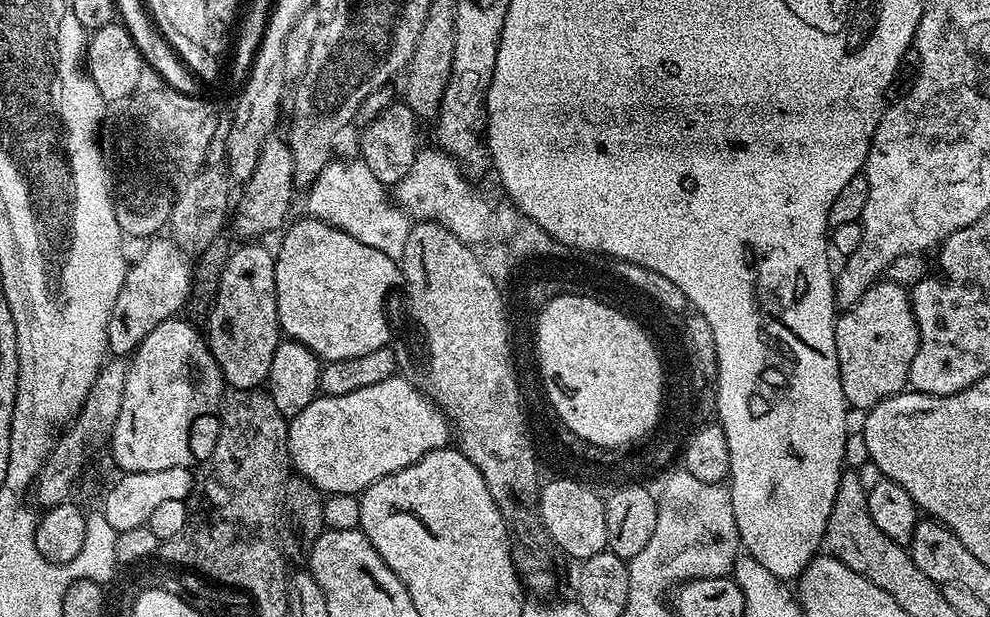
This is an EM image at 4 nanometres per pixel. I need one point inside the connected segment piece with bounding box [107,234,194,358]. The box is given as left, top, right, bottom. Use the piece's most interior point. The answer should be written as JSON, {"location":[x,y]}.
{"location":[159,282]}

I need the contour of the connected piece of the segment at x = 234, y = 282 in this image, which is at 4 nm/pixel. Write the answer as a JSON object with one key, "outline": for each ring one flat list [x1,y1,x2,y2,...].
{"outline":[[244,242,241,248,233,247,211,301,212,309,208,312,208,349,214,354,229,389,259,389,267,381,274,354,282,339,276,301,276,257,271,247,263,248,260,244,252,243,256,242]]}

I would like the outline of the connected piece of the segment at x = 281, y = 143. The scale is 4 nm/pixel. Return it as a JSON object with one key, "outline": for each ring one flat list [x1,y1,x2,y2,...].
{"outline":[[278,134,270,135,259,150,254,174,243,185,244,192,234,210,232,226,242,238,252,238,255,233,266,234,278,227,283,227,285,216,292,202,294,189,293,158,287,141]]}

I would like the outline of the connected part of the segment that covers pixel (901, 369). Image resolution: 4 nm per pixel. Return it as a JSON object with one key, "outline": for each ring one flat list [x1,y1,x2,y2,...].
{"outline":[[877,282,853,308,836,318,836,349,842,390,853,409,867,410,909,387,910,362,918,354,920,331,912,313,912,298,902,285]]}

